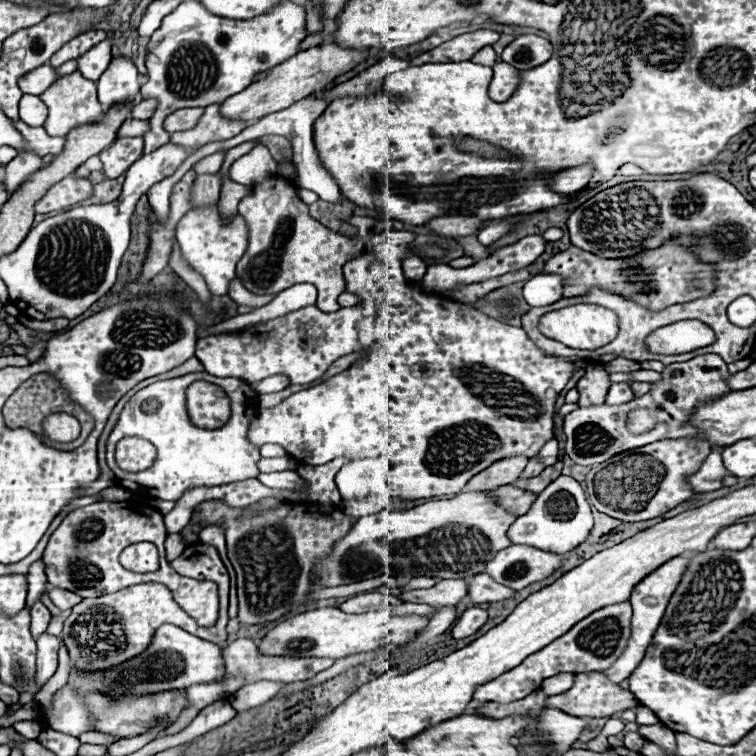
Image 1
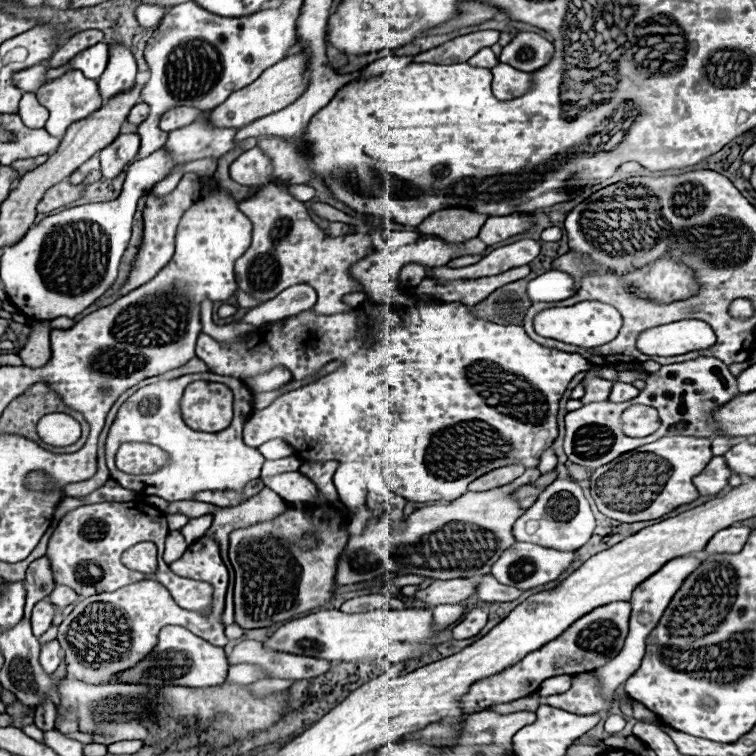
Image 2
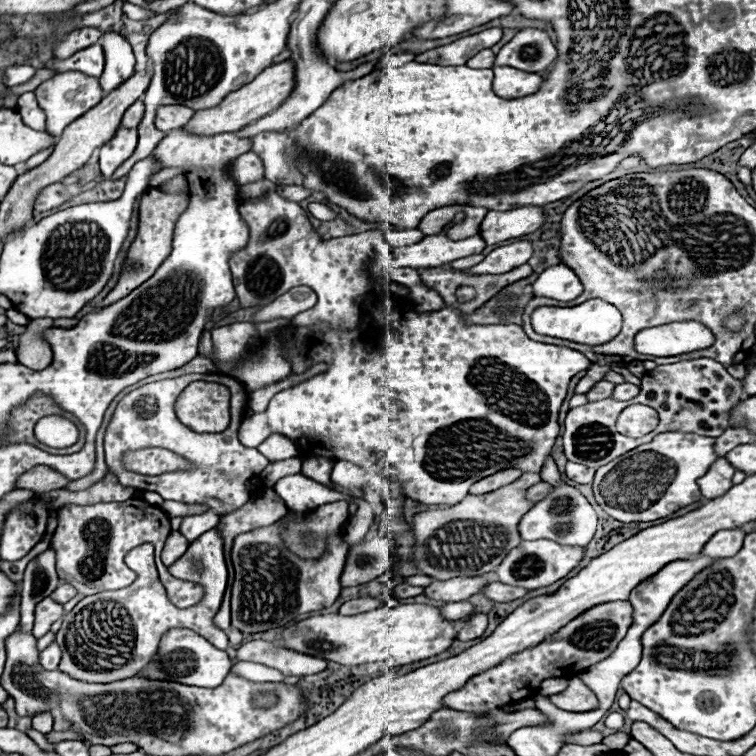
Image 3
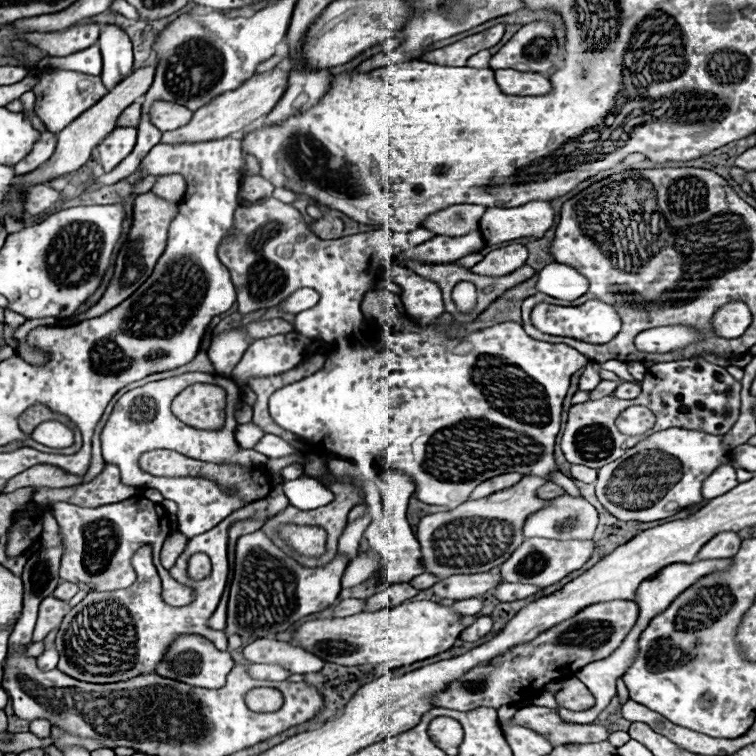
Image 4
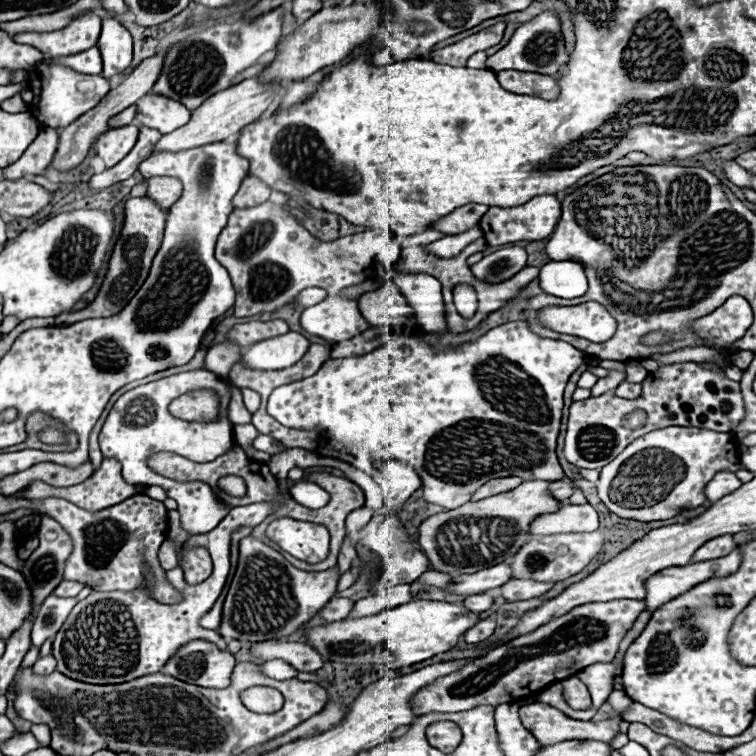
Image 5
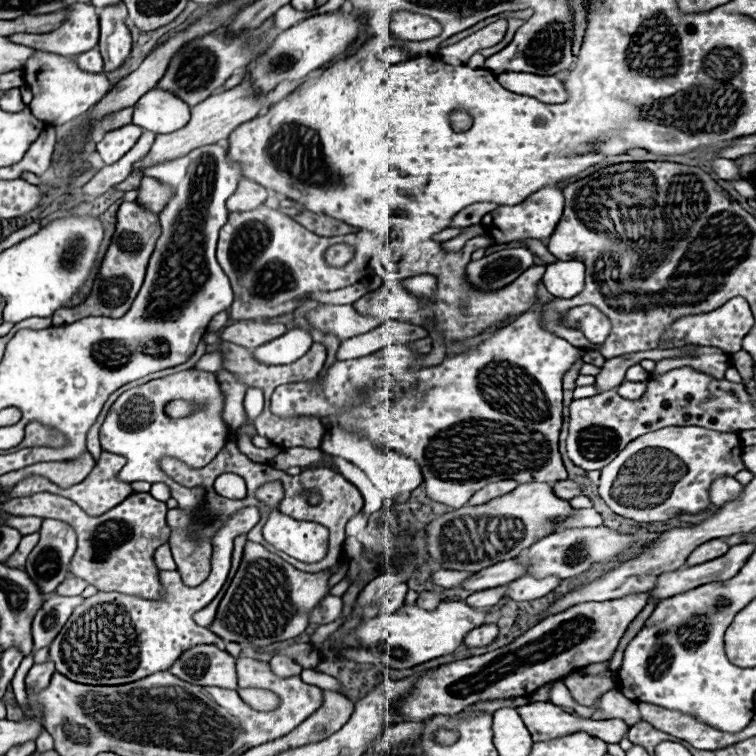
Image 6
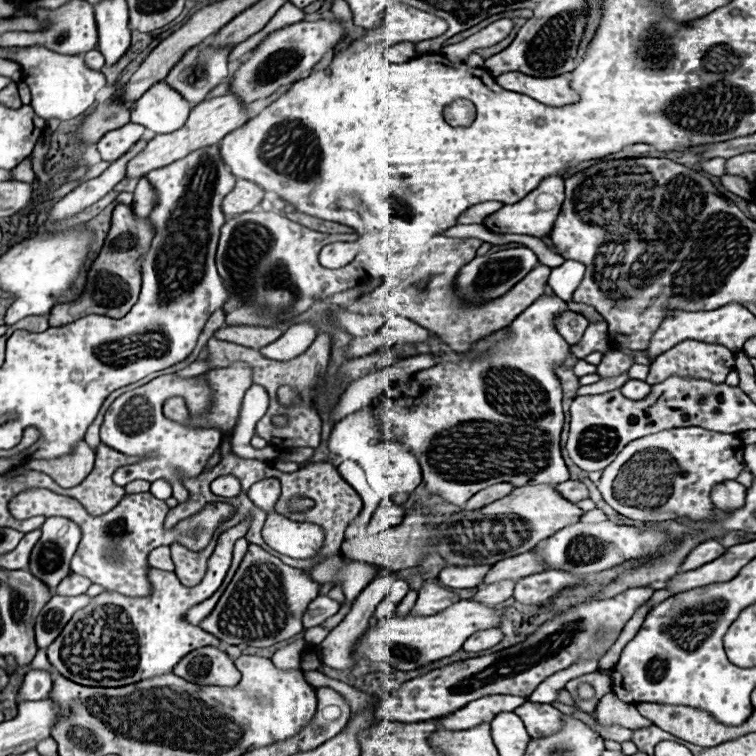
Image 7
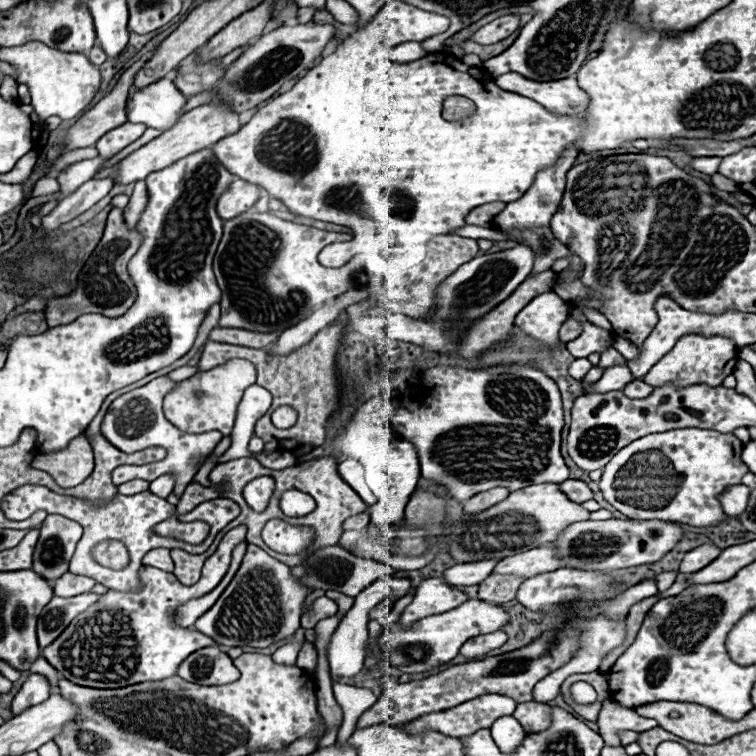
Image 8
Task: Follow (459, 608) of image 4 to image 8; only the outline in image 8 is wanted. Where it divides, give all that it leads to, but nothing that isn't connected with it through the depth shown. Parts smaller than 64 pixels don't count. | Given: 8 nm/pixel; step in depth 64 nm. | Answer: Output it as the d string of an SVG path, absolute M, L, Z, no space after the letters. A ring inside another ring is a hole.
M488 576L482 582L482 594L478 592L478 600L502 604L508 600L514 600L516 588L520 586L520 576Z

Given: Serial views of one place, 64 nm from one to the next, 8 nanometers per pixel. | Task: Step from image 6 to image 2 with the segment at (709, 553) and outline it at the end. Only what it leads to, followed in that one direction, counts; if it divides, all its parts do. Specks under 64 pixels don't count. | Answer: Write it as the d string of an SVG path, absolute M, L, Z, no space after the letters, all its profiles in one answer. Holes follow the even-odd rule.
M748 526L724 528L724 530L716 532L716 536L708 542L706 552L740 552L744 548L744 544L748 542L750 532L752 530Z

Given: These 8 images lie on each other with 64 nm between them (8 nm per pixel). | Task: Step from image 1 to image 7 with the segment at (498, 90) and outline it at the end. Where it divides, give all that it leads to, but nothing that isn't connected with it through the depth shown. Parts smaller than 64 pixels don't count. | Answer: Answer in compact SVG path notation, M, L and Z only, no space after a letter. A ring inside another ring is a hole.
M506 72L496 78L496 82L512 92L520 92L540 100L548 106L564 106L578 100L576 92L570 88L570 80L564 76L554 78L534 78L522 72Z

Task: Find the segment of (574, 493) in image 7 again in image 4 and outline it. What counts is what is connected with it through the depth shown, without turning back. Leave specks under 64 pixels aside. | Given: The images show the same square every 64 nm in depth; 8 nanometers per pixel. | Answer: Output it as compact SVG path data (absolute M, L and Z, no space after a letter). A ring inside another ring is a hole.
M546 482L544 486L540 486L540 488L536 490L536 496L540 496L542 500L550 500L552 496L558 496L560 492L564 492L564 488L560 488L560 486L552 484L552 482Z

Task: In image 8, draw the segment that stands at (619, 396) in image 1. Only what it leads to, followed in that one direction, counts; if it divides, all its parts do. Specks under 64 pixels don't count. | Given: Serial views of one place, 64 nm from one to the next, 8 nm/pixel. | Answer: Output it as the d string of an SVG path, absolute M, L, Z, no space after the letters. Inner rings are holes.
M632 380L630 384L626 384L624 388L624 394L628 398L644 398L644 396L650 396L654 392L654 388L650 384L644 384L642 380Z

